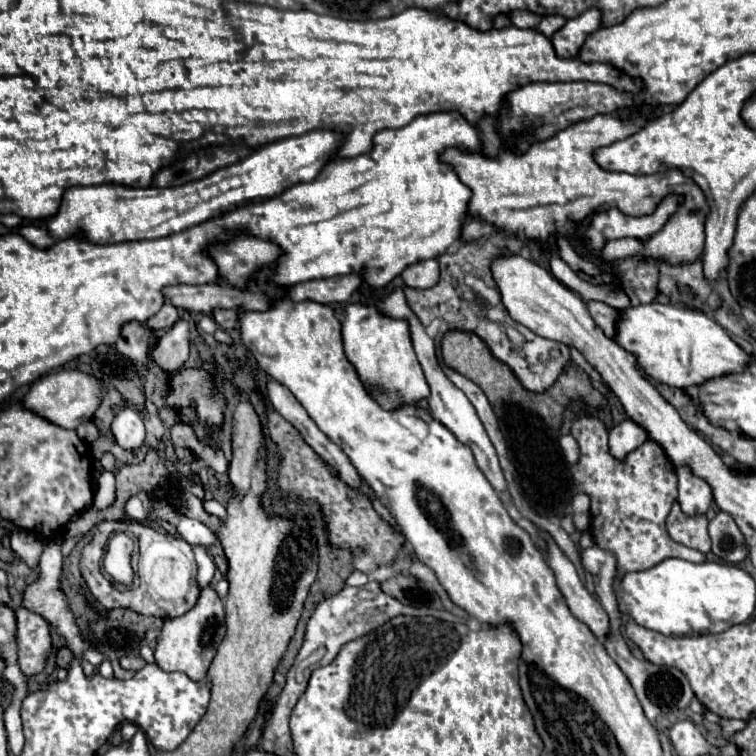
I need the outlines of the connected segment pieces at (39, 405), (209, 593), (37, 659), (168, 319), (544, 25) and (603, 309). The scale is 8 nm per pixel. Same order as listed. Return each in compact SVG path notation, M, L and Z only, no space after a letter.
M62 369L34 381L30 391L24 395L22 405L62 429L76 429L84 419L94 415L94 411L100 405L100 399L102 399L102 385L98 379L84 375L78 369Z
M212 587L202 589L198 603L184 615L166 619L160 631L160 641L154 649L156 665L162 671L180 671L186 673L192 681L202 681L208 673L208 667L218 651L218 645L226 633L224 623L224 605Z
M18 607L16 643L18 643L20 671L26 677L42 673L52 649L52 635L50 635L48 621L42 615L28 611L26 607Z
M164 303L162 309L144 323L144 327L150 329L150 331L166 331L166 329L170 329L176 321L178 321L178 311L174 309L174 305Z
M546 15L546 17L542 17L542 21L540 21L540 25L536 27L536 31L540 31L540 33L546 35L546 37L550 37L550 35L556 33L564 23L566 23L564 17L558 17L558 15Z
M590 301L590 303L588 303L588 311L590 311L592 319L596 321L596 325L598 325L608 337L614 337L616 309L612 309L612 307L608 307L606 303L600 303L600 301Z

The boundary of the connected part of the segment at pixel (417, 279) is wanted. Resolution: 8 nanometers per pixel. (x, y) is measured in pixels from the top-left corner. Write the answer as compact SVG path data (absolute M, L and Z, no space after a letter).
M426 259L426 261L420 261L416 265L410 265L402 273L404 285L412 287L412 289L434 287L438 283L438 277L440 277L440 269L438 269L438 261L436 259Z

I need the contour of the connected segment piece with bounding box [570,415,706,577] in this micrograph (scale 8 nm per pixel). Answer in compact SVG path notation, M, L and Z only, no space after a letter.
M580 417L572 425L572 435L580 445L580 461L570 469L574 485L590 497L594 541L598 547L616 553L620 577L622 573L650 569L668 557L692 563L706 559L700 551L672 541L666 531L666 517L678 497L678 475L658 443L646 441L624 461L616 461L608 453L608 431L600 419Z

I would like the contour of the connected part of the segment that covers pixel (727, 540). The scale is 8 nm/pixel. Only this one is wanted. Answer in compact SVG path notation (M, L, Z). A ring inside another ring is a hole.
M718 511L716 517L710 521L710 537L712 537L712 553L726 563L738 565L740 561L746 559L748 547L744 543L744 537L734 523L734 519L728 513Z

